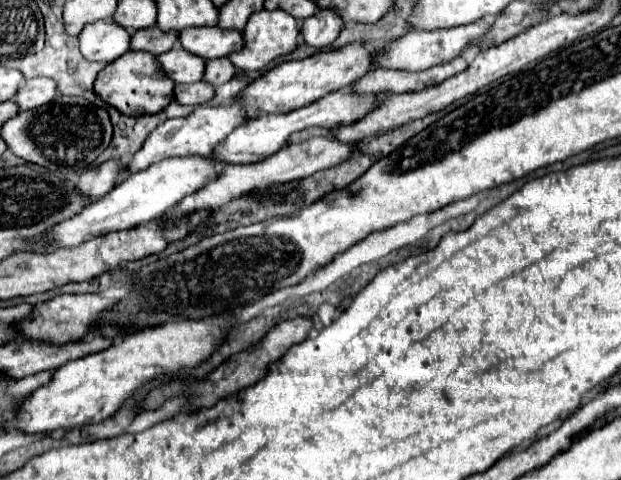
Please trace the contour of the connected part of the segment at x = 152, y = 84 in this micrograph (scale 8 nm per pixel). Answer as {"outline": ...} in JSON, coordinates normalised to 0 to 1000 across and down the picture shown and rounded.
{"outline":[[[208,104],[185,129],[172,133],[153,167],[153,192],[176,221],[185,221],[201,242],[230,242],[259,233],[272,213],[279,213],[279,179],[282,171],[275,163],[266,163],[266,154],[253,146],[253,117],[221,104]]]}

